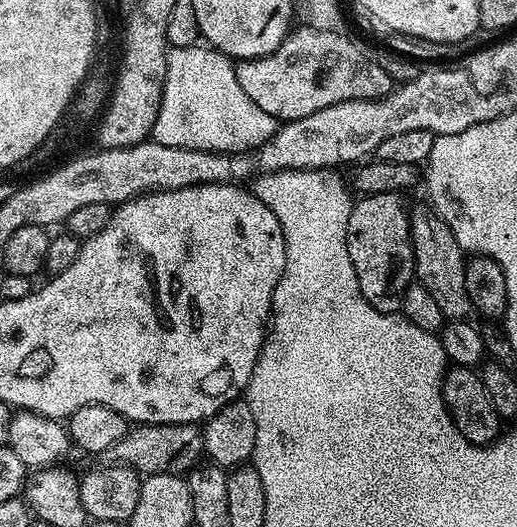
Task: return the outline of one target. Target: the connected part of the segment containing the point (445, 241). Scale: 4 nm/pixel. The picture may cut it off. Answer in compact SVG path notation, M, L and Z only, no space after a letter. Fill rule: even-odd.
M428 205L412 207L409 210L409 227L411 228L411 244L413 245L413 269L416 281L439 303L446 320L465 320L470 317L469 297L465 294L466 251L461 249L459 240L455 240L451 228L436 210Z

